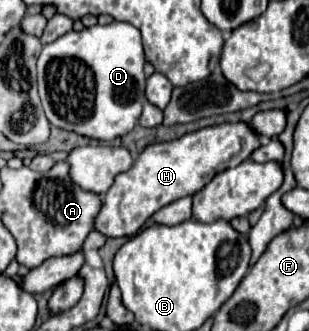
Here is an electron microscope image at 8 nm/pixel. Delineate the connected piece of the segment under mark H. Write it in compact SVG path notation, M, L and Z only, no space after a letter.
M224 122L224 124L218 124L218 126L206 126L206 128L200 128L196 132L184 134L184 136L180 136L176 140L146 146L144 152L134 160L132 168L116 176L112 188L106 192L106 200L104 200L104 206L102 206L100 214L96 216L94 228L100 230L104 236L112 236L112 238L134 236L142 228L142 224L156 210L160 210L162 206L170 204L172 200L178 200L180 196L192 196L192 194L196 194L218 172L234 168L240 162L244 162L258 146L260 146L260 136L254 132L254 128L248 122Z

